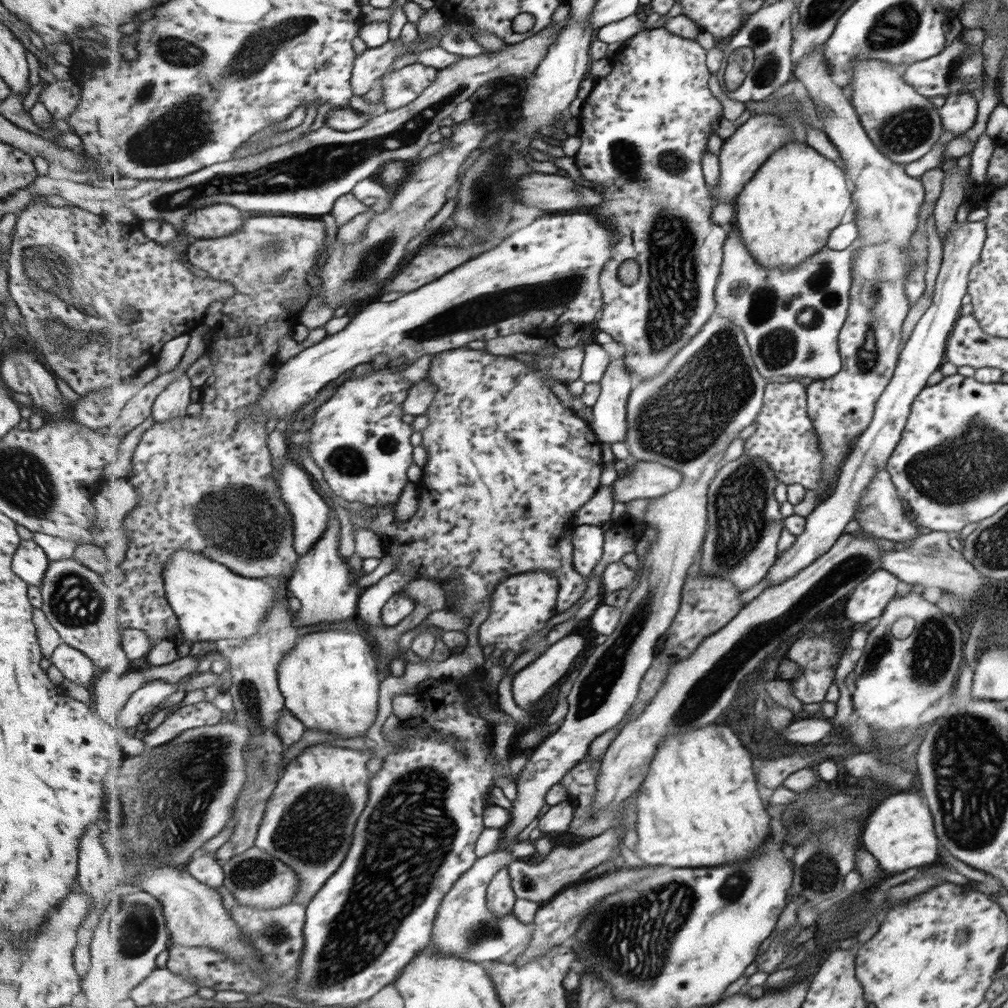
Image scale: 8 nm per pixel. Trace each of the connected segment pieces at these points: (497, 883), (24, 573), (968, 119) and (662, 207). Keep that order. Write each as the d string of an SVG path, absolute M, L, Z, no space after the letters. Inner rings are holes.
M502 868L493 878L488 888L488 910L496 918L504 918L512 914L515 903L518 901L513 890L513 882L508 868Z
M21 539L13 553L10 567L27 585L39 586L48 561L42 548L35 542Z
M968 92L946 96L940 107L941 125L945 126L945 131L960 136L969 130L975 122L976 103Z
M663 26L656 29L644 29L639 31L633 38L630 38L625 44L615 52L613 57L613 74L609 74L607 78L595 82L593 92L588 97L584 97L584 105L579 117L578 135L582 140L582 145L574 157L574 164L580 171L582 177L595 183L604 196L604 201L593 208L593 213L601 220L608 222L610 226L614 226L616 236L618 236L617 248L613 254L613 260L605 264L601 273L601 288L604 289L604 307L602 308L602 317L598 320L597 325L601 331L606 332L625 348L623 355L626 367L633 375L638 375L641 380L656 378L662 373L667 364L671 362L671 358L683 348L687 346L687 342L705 326L705 322L713 316L716 308L716 286L718 283L721 267L725 260L725 241L728 239L727 230L723 225L713 222L713 206L714 198L709 192L704 176L703 158L707 153L707 142L713 131L713 123L717 118L722 116L723 106L719 102L719 98L715 98L715 94L709 88L709 80L711 80L710 68L708 67L708 49L706 49L697 39L682 38L677 34L672 34ZM625 260L637 260L641 265L641 274L639 280L635 284L627 286L621 282L619 278L619 267Z

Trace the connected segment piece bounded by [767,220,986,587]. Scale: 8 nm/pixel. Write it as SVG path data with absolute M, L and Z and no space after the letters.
M953 221L947 229L942 241L942 263L936 274L934 291L930 305L922 312L910 335L900 348L899 362L893 371L892 378L876 401L872 420L864 432L855 439L847 458L843 460L839 473L836 475L832 495L824 499L806 516L804 530L795 536L795 541L777 557L767 578L770 586L781 584L784 580L797 574L799 570L811 564L842 534L845 524L853 520L859 499L864 495L873 475L886 466L888 456L893 452L900 434L903 432L911 403L925 386L929 375L934 374L944 362L945 345L955 319L959 316L961 298L966 294L967 277L970 268L980 256L985 240L984 222Z

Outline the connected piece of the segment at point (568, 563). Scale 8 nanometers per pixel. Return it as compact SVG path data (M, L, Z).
M579 344L573 348L560 348L556 355L535 353L533 354L534 363L527 363L526 360L517 360L514 357L494 355L485 349L468 349L466 346L434 355L426 380L434 384L437 390L430 407L424 413L429 419L429 426L421 431L420 445L426 450L427 460L423 467L420 485L417 487L418 507L408 521L397 521L395 505L369 506L363 514L351 511L349 513L355 536L360 528L368 528L376 532L382 538L387 554L396 562L396 571L401 574L413 576L415 579L429 578L442 582L443 585L445 582L456 581L457 607L449 608L449 611L463 617L467 616L470 620L473 620L477 611L481 609L481 605L485 605L487 598L491 597L491 593L496 592L496 588L504 579L536 570L549 571L558 576L560 596L559 602L557 602L557 615L569 610L585 594L588 581L573 566L573 549L576 546L573 534L575 526L572 522L574 522L574 516L578 514L578 510L581 510L596 495L601 486L601 472L603 472L604 465L603 454L601 454L603 446L591 425L585 419L579 418L572 409L563 406L561 399L554 394L553 383L554 380L558 380L558 382L569 384L581 378L585 358L584 347L585 345Z

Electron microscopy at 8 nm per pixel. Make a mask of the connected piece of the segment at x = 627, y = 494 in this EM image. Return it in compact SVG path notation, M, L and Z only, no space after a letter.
M624 459L615 461L615 469L623 471L624 476L617 478L612 484L614 501L624 504L630 500L657 499L677 490L684 481L680 470L659 462L636 459L631 471Z

